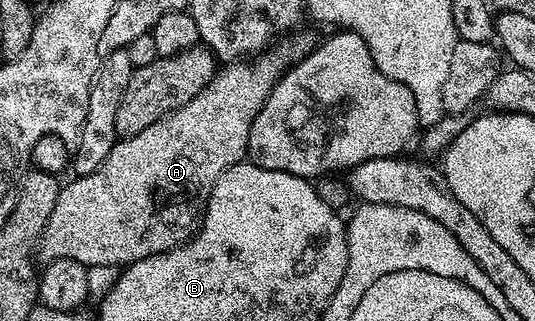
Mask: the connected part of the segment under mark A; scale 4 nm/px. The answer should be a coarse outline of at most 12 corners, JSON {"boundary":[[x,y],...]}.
{"boundary":[[316,38],[223,65],[58,191],[43,263],[189,242]]}

